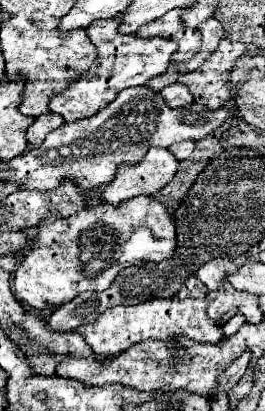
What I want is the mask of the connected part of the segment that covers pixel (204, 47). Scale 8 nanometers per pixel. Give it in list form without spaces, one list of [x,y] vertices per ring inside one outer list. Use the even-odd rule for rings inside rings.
[[[211,18],[211,20],[207,20],[205,24],[199,26],[199,32],[203,34],[203,44],[201,44],[199,56],[201,56],[201,60],[205,60],[217,48],[217,44],[219,44],[219,40],[223,36],[223,26],[217,20]]]

